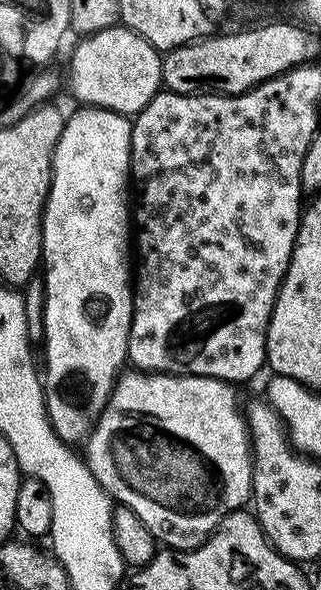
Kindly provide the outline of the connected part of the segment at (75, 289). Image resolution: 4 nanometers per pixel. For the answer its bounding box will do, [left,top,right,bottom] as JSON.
[41,107,133,443]

